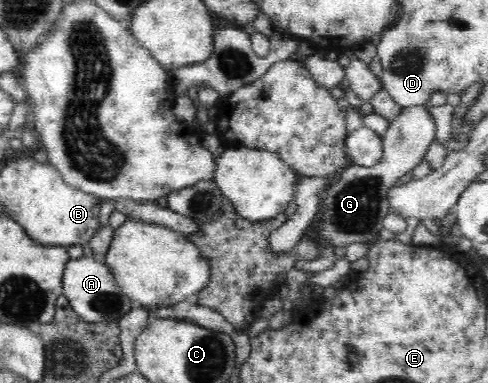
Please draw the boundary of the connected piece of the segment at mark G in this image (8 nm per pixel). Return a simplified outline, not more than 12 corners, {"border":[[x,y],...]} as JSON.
{"border":[[429,105],[403,109],[375,167],[349,164],[330,183],[315,237],[375,241],[387,191],[436,139]]}

